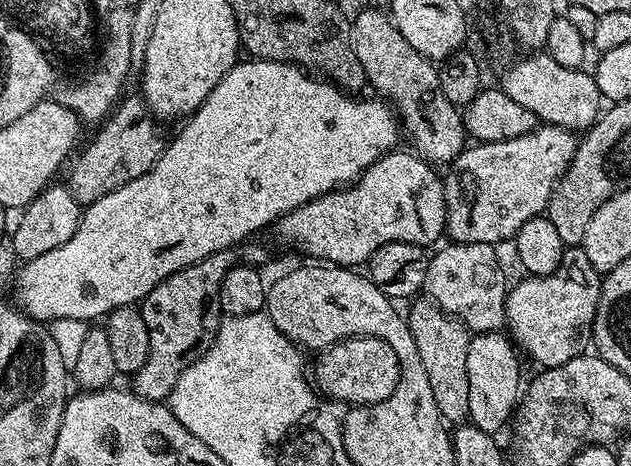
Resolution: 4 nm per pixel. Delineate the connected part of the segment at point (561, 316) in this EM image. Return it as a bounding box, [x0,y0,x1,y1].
[506,246,602,368]

